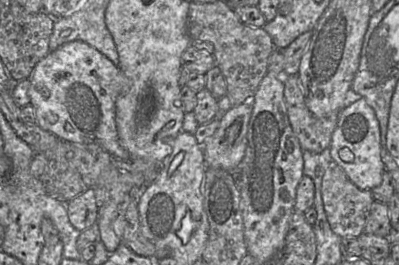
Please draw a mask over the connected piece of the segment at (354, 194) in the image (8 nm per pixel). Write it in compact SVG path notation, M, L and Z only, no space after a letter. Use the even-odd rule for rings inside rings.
M334 161L322 179L322 200L331 230L342 238L358 238L374 202L371 190L359 189Z

